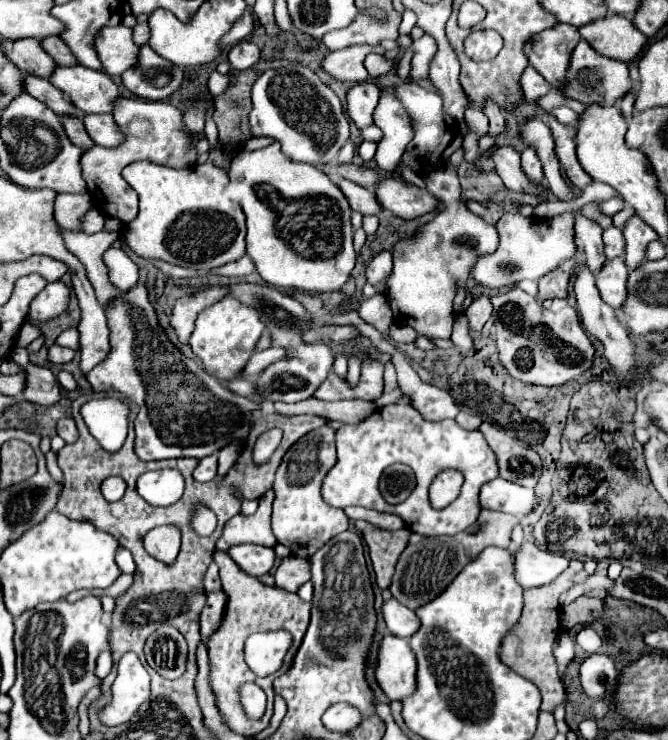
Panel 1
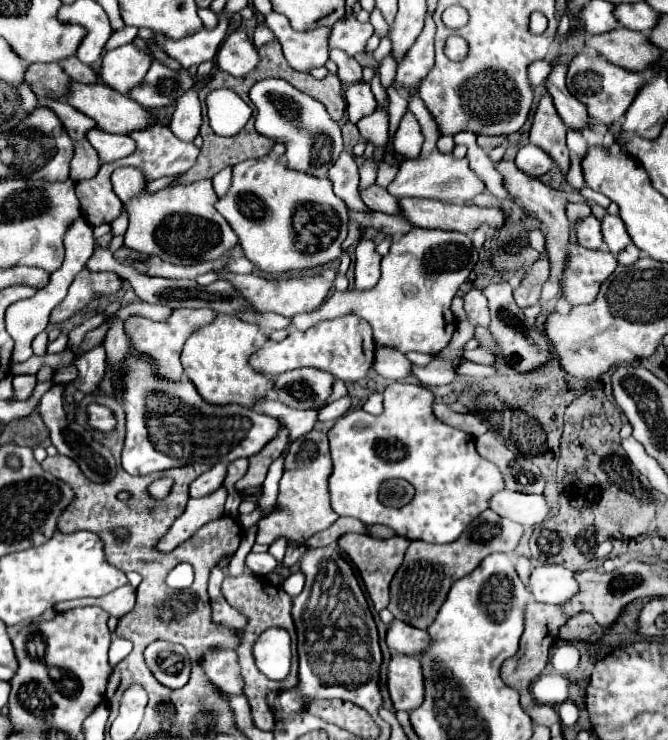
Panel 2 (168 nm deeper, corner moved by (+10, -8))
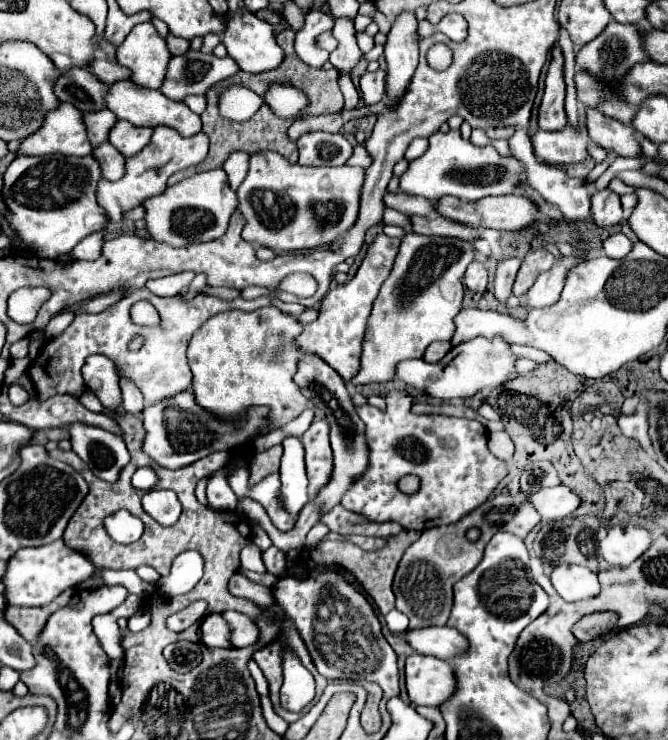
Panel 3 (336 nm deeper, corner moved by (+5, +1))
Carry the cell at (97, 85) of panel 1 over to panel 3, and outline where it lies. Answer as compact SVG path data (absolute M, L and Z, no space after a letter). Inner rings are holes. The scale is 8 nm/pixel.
M123 80L123 82L115 82L107 94L107 108L111 112L117 114L119 120L127 120L135 126L169 126L173 130L177 130L183 136L191 136L201 132L201 122L199 116L195 112L191 112L187 108L187 104L183 102L175 102L171 98L167 98L163 92L159 90L151 90L151 88L143 88L131 80Z

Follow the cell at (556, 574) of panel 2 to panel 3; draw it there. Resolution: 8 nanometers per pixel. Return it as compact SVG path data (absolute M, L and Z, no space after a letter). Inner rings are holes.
M577 564L557 566L553 570L551 582L557 594L569 602L595 598L599 594L599 578L595 572L591 572L585 566L577 566Z

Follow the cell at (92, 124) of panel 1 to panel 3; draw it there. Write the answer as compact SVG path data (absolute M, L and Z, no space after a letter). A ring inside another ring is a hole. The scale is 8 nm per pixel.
M119 120L109 134L109 142L125 158L131 158L131 156L139 154L149 144L151 134L153 134L153 128L139 128L139 126L125 122L125 120Z

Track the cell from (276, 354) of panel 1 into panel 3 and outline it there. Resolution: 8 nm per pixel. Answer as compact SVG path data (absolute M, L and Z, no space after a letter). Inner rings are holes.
M379 234L373 244L367 248L367 256L363 258L357 274L353 280L349 280L343 286L333 288L321 302L319 318L311 324L305 324L301 336L299 336L299 348L303 352L319 354L331 368L339 372L343 382L351 382L351 378L359 372L359 354L361 354L361 342L365 334L365 324L371 312L371 304L379 294L379 288L383 280L389 276L397 250L399 250L399 238L389 238L385 234Z

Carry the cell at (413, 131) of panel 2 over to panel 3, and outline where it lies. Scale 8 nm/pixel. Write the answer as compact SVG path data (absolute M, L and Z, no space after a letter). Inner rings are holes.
M417 138L415 142L411 142L411 146L407 148L407 154L405 154L405 160L415 160L419 156L423 156L427 152L427 146L429 142L425 138Z

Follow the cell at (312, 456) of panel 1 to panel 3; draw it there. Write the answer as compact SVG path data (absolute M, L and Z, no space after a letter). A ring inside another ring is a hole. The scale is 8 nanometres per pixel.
M313 420L311 428L301 436L305 446L305 464L309 478L309 498L313 498L331 478L333 454L329 446L329 426L327 420Z

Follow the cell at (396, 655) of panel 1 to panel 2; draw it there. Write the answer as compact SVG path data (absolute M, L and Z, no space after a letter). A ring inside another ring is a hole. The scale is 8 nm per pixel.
M392 655L388 663L386 687L394 709L410 711L422 703L422 669L416 657Z

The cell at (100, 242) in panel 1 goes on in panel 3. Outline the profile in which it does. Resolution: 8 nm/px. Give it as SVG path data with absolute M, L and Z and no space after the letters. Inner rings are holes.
M121 376L121 390L123 390L123 410L127 414L141 418L141 412L145 408L145 400L143 400L143 394L139 394L139 388L131 386L131 382L127 382L127 378Z

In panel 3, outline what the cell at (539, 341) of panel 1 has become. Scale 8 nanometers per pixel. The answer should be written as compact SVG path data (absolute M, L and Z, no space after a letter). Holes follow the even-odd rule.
M507 258L507 260L501 260L497 264L493 292L495 292L495 296L497 296L497 300L501 304L505 304L505 300L511 296L511 288L513 288L515 274L517 274L519 266L521 266L521 260L519 258Z

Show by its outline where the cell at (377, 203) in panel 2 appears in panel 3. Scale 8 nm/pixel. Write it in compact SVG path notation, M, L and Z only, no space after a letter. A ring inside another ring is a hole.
M399 192L399 194L385 194L385 204L393 210L399 210L407 216L425 216L425 218L433 218L437 216L437 210L435 210L435 204L427 198L421 198L421 196L413 196L413 194L405 194L405 192Z

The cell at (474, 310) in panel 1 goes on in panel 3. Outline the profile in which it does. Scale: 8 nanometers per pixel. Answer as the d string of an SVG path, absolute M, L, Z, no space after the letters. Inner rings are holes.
M473 260L471 266L465 272L465 286L473 292L485 292L487 290L487 270L481 262Z

